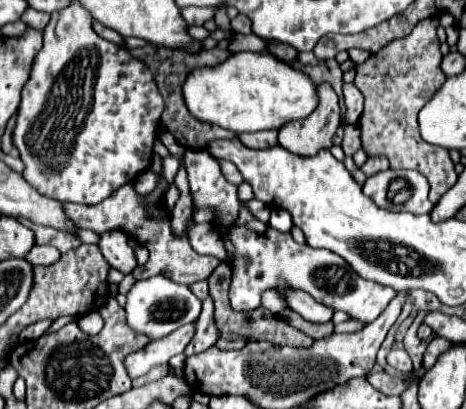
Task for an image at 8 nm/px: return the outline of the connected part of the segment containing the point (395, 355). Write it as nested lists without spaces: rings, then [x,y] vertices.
[[[391,349],[387,361],[389,361],[389,365],[393,365],[393,367],[395,367],[397,371],[401,371],[401,373],[409,373],[409,371],[413,371],[411,357],[407,355],[405,349]]]

